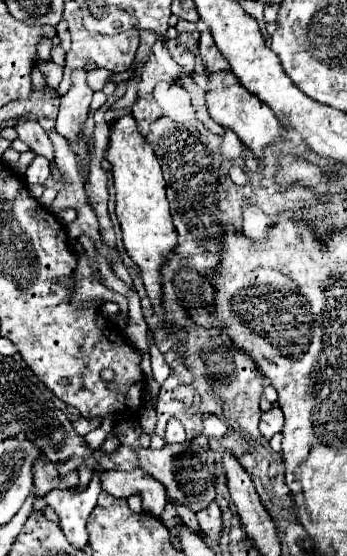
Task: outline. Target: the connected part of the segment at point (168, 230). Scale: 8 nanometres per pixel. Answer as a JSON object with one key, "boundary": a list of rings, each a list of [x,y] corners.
{"boundary":[[[125,113],[111,123],[109,147],[105,151],[105,159],[111,163],[111,171],[115,179],[115,189],[117,189],[115,213],[123,229],[123,243],[125,243],[127,255],[141,267],[141,277],[149,293],[149,299],[155,305],[157,315],[161,315],[163,307],[161,307],[159,267],[167,257],[171,257],[177,243],[177,233],[169,215],[161,165],[147,139],[137,131],[137,123],[131,113]]]}

